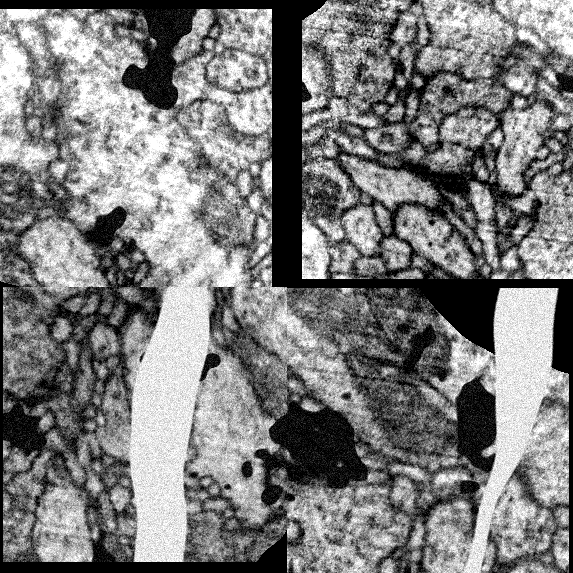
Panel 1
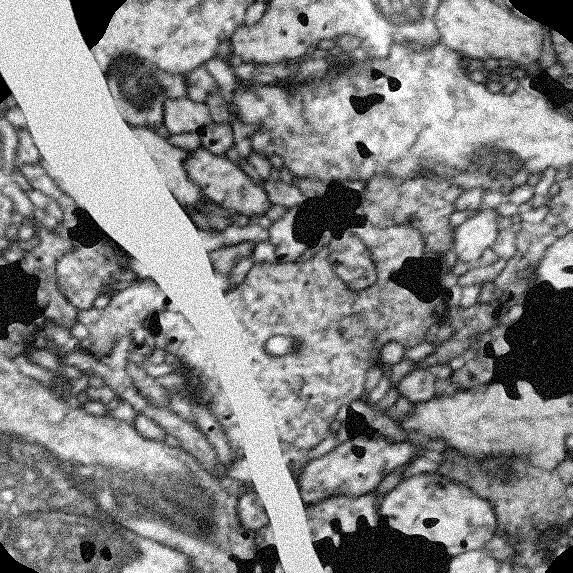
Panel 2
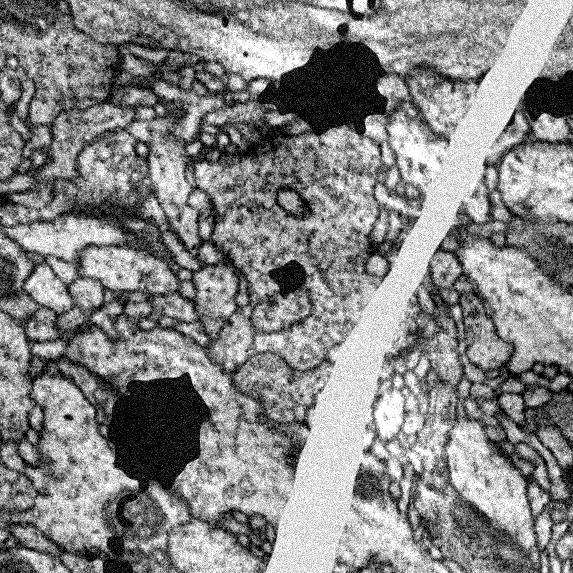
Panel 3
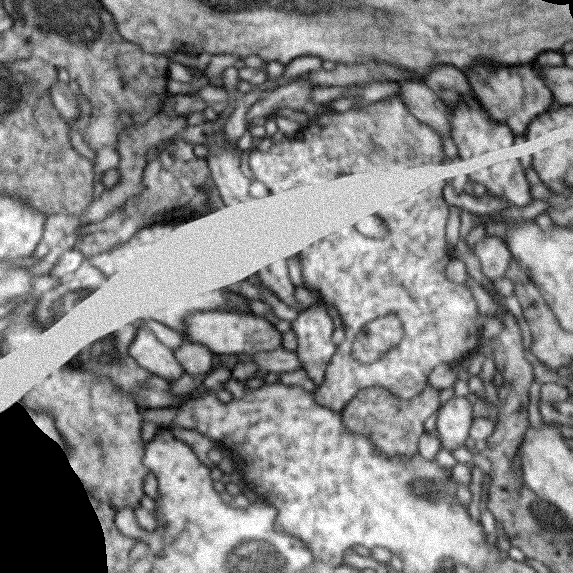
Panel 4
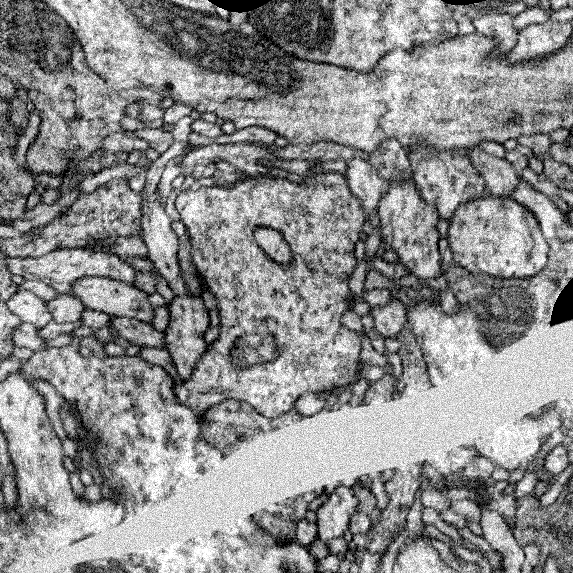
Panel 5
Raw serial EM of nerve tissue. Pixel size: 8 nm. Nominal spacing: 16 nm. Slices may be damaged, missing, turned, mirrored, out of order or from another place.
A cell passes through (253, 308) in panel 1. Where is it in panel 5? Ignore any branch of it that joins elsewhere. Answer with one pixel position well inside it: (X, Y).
(491, 235)

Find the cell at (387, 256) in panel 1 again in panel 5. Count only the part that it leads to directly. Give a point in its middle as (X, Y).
(67, 310)

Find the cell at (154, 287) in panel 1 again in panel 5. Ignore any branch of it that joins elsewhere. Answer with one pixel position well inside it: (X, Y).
(409, 226)

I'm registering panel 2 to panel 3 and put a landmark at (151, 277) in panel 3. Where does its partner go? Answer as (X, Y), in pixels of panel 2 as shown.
(246, 196)

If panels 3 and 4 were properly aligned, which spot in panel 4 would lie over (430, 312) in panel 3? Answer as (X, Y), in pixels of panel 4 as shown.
(487, 308)

